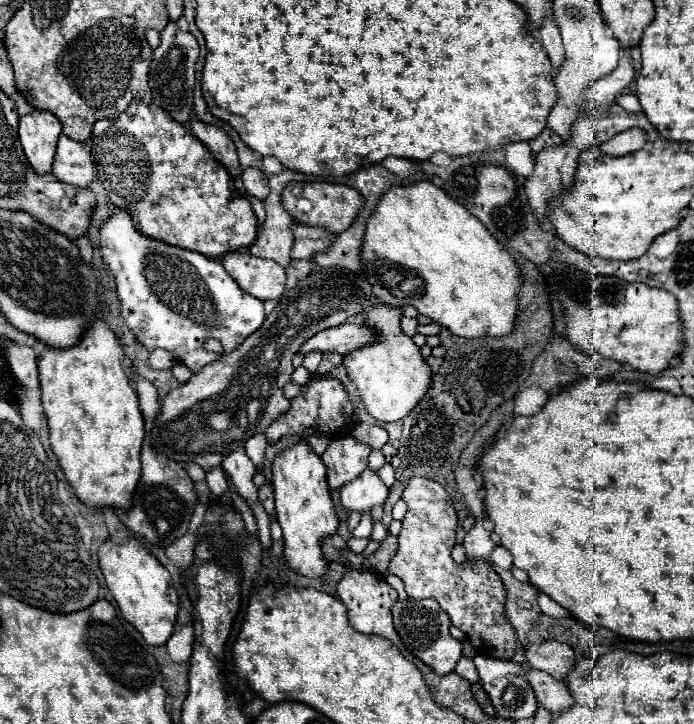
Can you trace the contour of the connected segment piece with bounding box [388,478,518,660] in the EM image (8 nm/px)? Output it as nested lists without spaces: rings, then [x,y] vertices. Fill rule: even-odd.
[[[412,478],[402,500],[408,504],[408,512],[402,520],[402,532],[398,534],[398,550],[390,560],[390,572],[402,578],[410,598],[434,598],[440,608],[450,616],[478,654],[488,658],[512,660],[518,644],[512,626],[504,620],[504,586],[498,574],[488,562],[478,560],[456,564],[450,556],[456,544],[456,510],[446,490],[428,478]]]

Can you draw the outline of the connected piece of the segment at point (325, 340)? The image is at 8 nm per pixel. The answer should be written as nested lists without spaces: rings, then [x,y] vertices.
[[[344,322],[340,326],[322,330],[320,334],[314,334],[300,346],[300,354],[306,356],[310,352],[338,352],[338,354],[348,354],[356,350],[356,346],[364,346],[366,342],[372,342],[374,334],[366,328],[360,326],[358,322]]]

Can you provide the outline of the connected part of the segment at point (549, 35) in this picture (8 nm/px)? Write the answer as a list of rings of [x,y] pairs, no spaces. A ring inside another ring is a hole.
[[[544,18],[542,26],[538,30],[538,36],[540,36],[540,42],[542,42],[546,54],[552,58],[552,66],[558,70],[558,66],[564,60],[564,48],[562,48],[560,32],[558,32],[558,28],[556,28],[552,18]]]

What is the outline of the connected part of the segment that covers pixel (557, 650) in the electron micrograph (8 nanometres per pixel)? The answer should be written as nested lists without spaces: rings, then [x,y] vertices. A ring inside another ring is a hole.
[[[542,640],[538,644],[528,644],[524,656],[528,666],[548,672],[556,680],[564,680],[566,672],[576,662],[574,650],[558,640]]]

